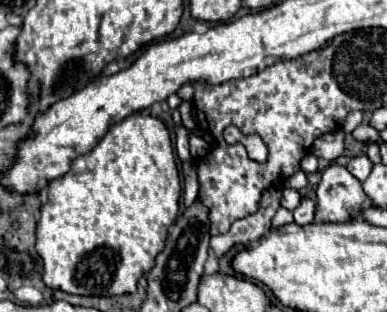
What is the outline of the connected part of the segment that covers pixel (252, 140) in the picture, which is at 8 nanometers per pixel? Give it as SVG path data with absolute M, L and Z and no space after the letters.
M243 135L239 141L245 145L245 149L247 149L247 153L249 153L249 157L251 157L253 161L267 163L269 149L267 149L265 141L263 141L259 135Z

